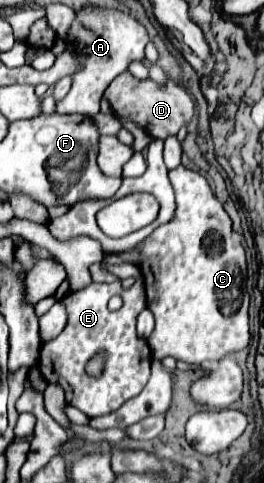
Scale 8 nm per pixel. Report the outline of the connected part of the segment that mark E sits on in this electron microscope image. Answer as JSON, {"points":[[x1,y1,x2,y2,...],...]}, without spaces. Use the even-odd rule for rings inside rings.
{"points":[[121,281,115,283,91,283,79,291,67,293,61,303,67,311,65,329,51,341,41,345,37,367,47,383,61,385,65,391,65,401,79,411,83,411,89,419,107,415,117,411,125,401,139,395,151,374,151,351,147,341,137,335,135,319,147,307,145,303,145,285,143,281,135,281,131,289,123,289],[113,295,123,297,123,309,109,311,107,303],[97,349,109,351,107,369,99,379,91,379,85,375,85,363,97,353]]}

